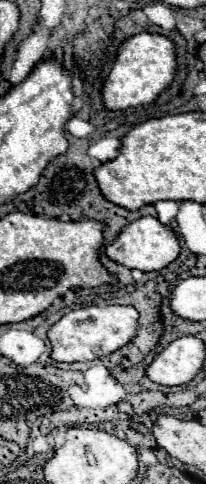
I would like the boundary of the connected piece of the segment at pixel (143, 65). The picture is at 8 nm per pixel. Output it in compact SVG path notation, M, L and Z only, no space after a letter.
M138 32L130 38L126 38L118 46L118 54L114 58L114 64L110 68L110 74L106 76L102 84L102 104L108 110L126 110L142 104L150 104L156 100L156 96L168 88L168 84L174 78L176 68L176 54L174 44L158 34L150 32Z

